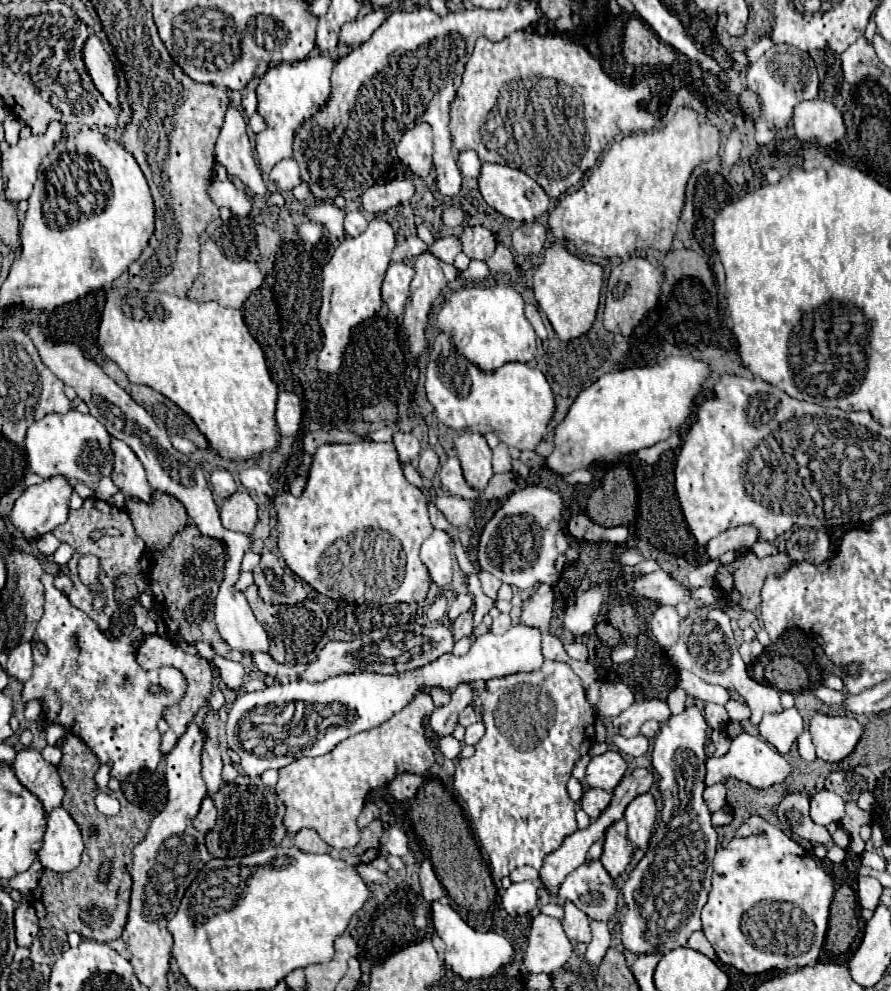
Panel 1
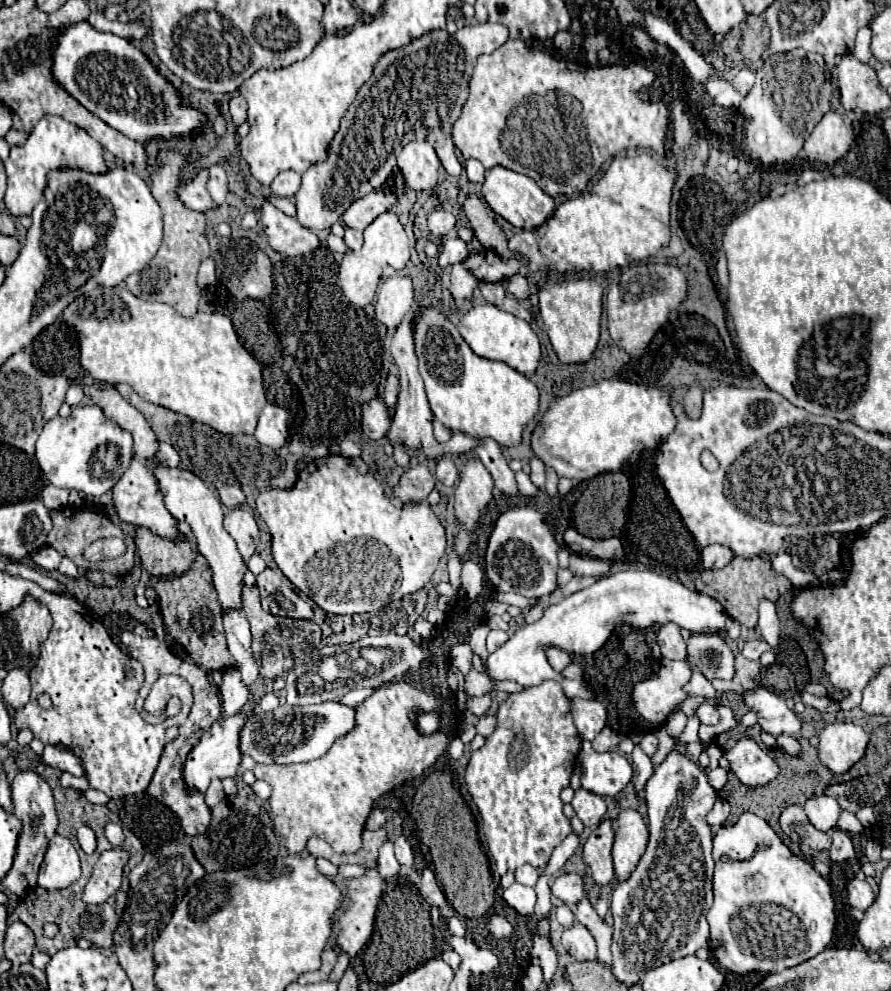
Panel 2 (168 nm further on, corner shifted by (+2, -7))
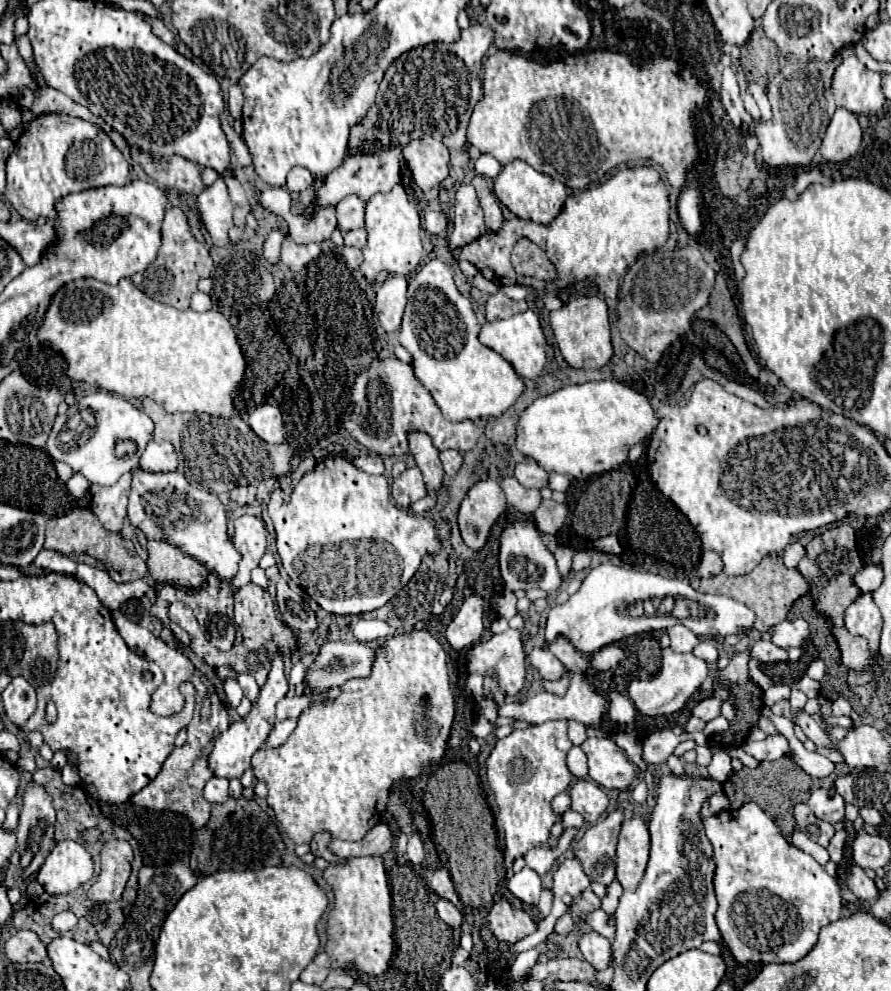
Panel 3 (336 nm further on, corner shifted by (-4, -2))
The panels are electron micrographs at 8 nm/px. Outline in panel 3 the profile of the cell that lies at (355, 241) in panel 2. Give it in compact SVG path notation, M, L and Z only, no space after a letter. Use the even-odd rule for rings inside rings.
M349 230L343 234L343 238L345 238L345 246L363 248L367 244L367 232L365 230Z

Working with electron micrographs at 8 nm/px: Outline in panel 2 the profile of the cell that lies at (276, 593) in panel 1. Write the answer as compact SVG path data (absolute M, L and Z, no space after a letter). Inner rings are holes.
M265 569L257 575L257 587L267 591L269 611L281 617L295 617L295 619L311 619L313 611L307 601L299 597L293 583L279 571L279 569Z

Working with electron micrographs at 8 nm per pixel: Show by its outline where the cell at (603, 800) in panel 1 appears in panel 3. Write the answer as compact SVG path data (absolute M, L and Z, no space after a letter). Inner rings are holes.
M579 778L569 788L569 796L571 796L571 810L579 812L587 824L595 824L607 810L607 796L593 780Z

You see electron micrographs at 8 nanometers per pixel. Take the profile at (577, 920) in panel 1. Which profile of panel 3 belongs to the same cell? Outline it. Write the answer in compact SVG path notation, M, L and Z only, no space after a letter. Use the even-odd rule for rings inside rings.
M585 932L579 940L579 948L583 952L583 958L595 968L605 970L611 962L611 942L597 934L597 932Z

